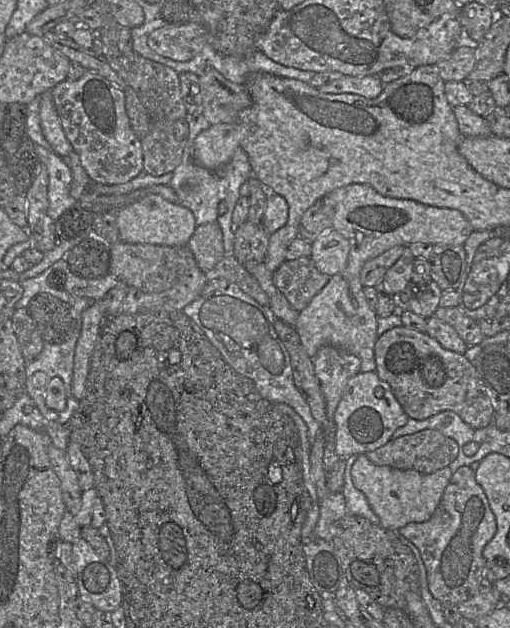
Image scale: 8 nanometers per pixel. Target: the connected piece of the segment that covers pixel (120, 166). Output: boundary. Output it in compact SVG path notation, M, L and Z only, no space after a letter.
M86 71L78 80L63 80L50 91L64 133L94 182L123 184L143 171L142 142L131 128L122 88L98 73Z

